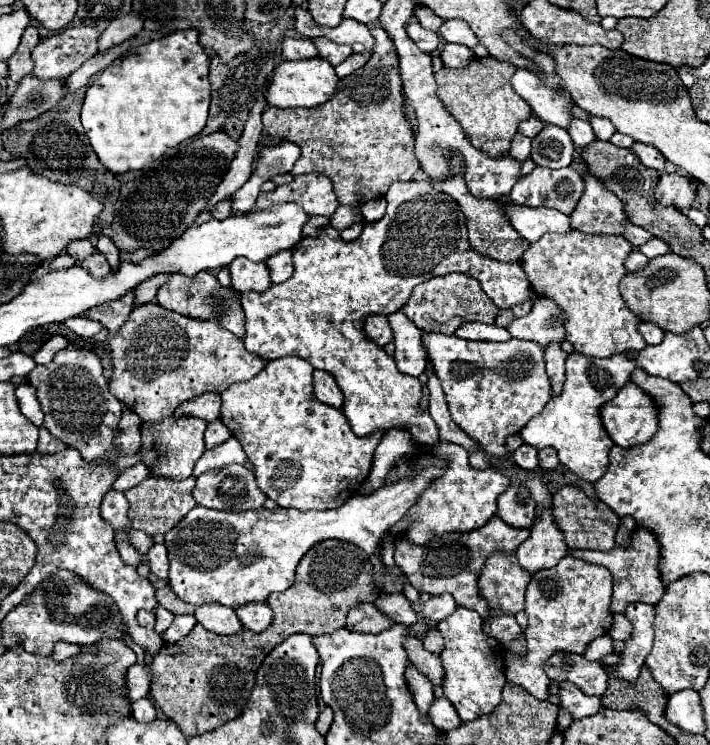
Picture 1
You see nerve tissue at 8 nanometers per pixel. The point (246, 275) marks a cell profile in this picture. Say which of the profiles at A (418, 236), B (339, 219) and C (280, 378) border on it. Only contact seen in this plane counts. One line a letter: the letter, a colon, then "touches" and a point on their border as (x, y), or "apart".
A: touches (257, 291)
B: apart
C: apart

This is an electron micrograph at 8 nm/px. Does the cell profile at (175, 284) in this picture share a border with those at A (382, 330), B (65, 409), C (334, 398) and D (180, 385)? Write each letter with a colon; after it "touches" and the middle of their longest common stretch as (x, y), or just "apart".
A: apart
B: apart
C: apart
D: touches (200, 319)

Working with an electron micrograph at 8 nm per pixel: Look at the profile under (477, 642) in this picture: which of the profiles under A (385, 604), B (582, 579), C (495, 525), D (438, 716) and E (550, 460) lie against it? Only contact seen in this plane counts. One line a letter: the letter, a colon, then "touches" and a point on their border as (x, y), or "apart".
A: apart
B: touches (504, 672)
C: touches (472, 609)
D: touches (454, 708)
E: apart

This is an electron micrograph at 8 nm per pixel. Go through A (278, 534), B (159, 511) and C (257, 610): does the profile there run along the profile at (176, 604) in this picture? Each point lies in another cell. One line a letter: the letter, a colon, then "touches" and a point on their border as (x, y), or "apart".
A: touches (178, 596)
B: apart
C: apart

